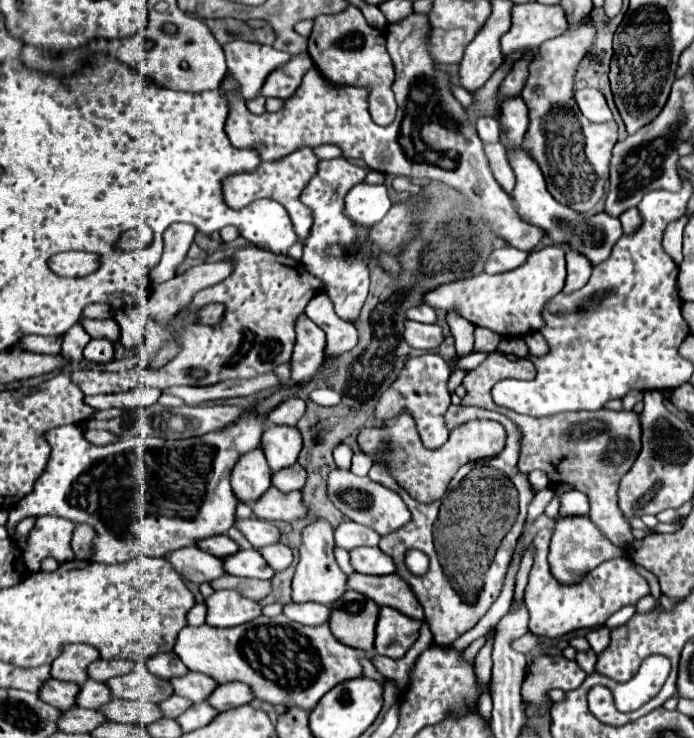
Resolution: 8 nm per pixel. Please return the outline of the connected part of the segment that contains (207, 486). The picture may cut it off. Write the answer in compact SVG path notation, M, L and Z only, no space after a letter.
M292 386L286 390L280 390L272 398L266 398L258 402L248 418L244 422L236 422L236 426L230 426L228 430L216 432L216 434L204 434L198 438L188 440L164 440L158 436L148 438L126 438L108 446L94 446L84 438L84 430L80 426L62 426L46 434L48 444L52 446L50 460L40 474L40 478L34 484L34 490L26 494L8 514L8 534L10 538L24 550L28 536L16 534L16 526L20 520L32 516L62 516L76 524L88 524L96 532L96 538L92 540L92 560L100 564L118 564L128 562L140 554L152 556L152 558L168 558L178 548L196 546L196 542L226 534L228 528L234 524L236 514L236 496L230 488L230 474L236 466L238 458L260 444L260 436L264 430L264 414L272 410L272 406L278 406L286 398L292 398L298 392L300 386Z

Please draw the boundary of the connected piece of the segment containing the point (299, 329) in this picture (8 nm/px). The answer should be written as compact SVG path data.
M302 314L296 320L296 346L290 358L294 382L316 374L316 370L324 362L324 346L326 346L324 332L306 314Z

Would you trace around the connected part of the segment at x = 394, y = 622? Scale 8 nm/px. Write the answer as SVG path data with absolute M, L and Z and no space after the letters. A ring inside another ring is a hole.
M382 608L378 626L376 626L376 644L374 650L380 656L402 658L410 646L416 642L422 622L404 616L394 608Z

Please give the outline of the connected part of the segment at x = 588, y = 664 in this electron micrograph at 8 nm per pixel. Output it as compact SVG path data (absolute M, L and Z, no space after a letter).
M594 650L578 652L578 654L576 654L576 662L580 664L580 668L582 668L586 674L592 674L592 672L596 670L596 652L594 652Z

